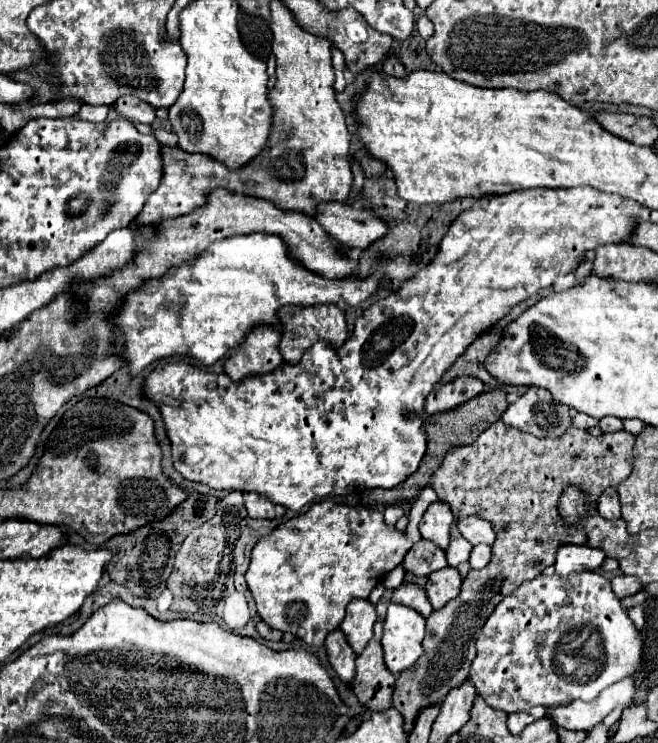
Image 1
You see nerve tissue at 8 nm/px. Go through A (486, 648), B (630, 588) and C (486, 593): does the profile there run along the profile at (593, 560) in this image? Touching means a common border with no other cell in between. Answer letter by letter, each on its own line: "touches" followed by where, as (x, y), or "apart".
A: touches (576, 571)
B: apart
C: touches (561, 543)

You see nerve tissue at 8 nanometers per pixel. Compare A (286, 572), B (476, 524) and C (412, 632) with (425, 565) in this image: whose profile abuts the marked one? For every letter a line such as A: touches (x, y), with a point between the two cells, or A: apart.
A: touches (409, 550)
B: apart
C: apart

